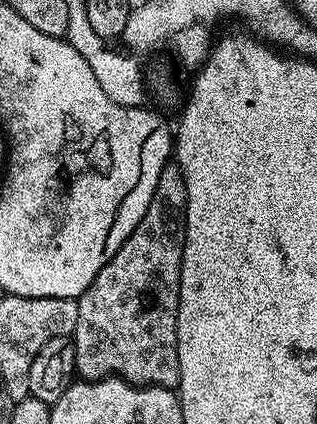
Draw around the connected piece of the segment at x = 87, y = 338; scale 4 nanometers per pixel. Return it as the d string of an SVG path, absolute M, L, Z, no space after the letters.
M170 162L161 171L151 206L147 214L143 214L139 226L99 270L95 282L91 282L85 293L76 299L79 322L71 339L73 350L77 353L76 371L82 377L103 378L113 373L141 386L176 389L180 385L177 307L181 285L181 255L185 249L183 229L186 206L185 179L176 163Z

